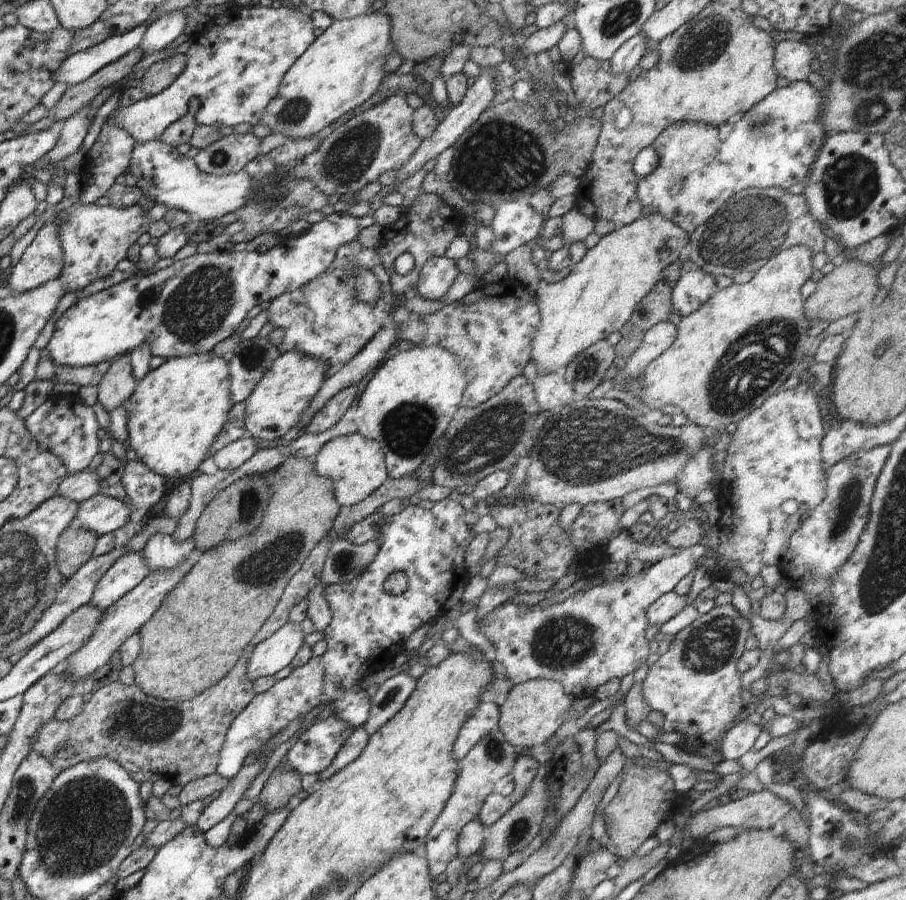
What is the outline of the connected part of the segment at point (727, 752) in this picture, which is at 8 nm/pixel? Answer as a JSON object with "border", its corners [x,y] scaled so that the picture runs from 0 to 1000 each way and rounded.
{"border":[[[818,801],[806,809],[796,823],[796,836],[800,844],[816,844],[823,836],[831,833],[841,809],[834,804]]]}

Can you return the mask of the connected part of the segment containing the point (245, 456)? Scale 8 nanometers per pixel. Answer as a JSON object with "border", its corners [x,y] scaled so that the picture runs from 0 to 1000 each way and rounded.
{"border":[[[279,486],[260,489],[235,504],[234,511],[242,522],[259,524],[269,513],[274,513],[283,502],[286,502],[284,493],[284,489]]]}

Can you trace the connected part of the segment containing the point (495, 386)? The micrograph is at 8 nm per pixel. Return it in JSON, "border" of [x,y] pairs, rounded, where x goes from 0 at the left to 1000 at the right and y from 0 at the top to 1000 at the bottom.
{"border":[[[557,307],[551,313],[533,314],[512,329],[510,333],[493,338],[488,344],[478,349],[471,351],[450,349],[450,351],[446,351],[446,360],[442,360],[437,364],[442,367],[442,378],[444,379],[450,378],[459,386],[483,383],[494,391],[499,391],[508,404],[508,411],[512,413],[512,420],[514,420],[514,431],[512,431],[507,452],[525,453],[525,451],[543,443],[545,438],[554,436],[554,431],[565,420],[577,416],[578,409],[585,401],[586,376],[589,376],[594,362],[596,362],[596,351],[588,333],[588,323],[581,320],[572,311]]]}

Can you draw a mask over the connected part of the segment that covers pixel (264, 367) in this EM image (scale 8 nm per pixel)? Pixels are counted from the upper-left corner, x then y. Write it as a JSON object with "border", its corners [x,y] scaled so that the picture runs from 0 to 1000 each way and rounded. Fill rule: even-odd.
{"border":[[[284,373],[265,379],[257,393],[252,396],[254,416],[254,444],[269,448],[283,431],[285,422],[298,411],[305,396],[309,396],[306,384],[296,374]]]}

